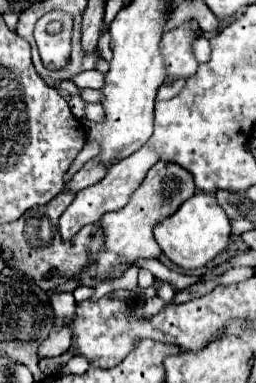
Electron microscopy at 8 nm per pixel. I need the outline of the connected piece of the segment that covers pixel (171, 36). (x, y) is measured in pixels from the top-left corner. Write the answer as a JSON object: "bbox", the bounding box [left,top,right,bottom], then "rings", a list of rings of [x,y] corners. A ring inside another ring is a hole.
{"bbox":[160,23,198,85],"rings":[[[188,23],[164,33],[160,41],[160,49],[162,49],[164,65],[166,65],[166,81],[164,81],[166,85],[172,85],[180,77],[188,79],[196,73],[198,61],[192,55],[194,37],[196,35]]]}

